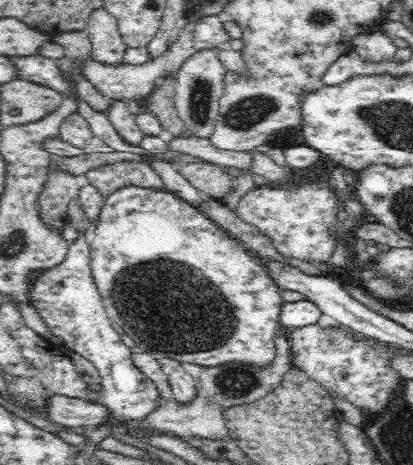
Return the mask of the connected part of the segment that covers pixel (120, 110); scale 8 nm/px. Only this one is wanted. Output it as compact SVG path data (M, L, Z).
M116 99L106 108L108 119L113 123L113 128L130 143L139 145L145 136L135 118L137 115L130 111L126 99Z

